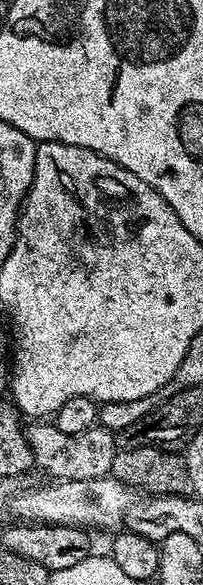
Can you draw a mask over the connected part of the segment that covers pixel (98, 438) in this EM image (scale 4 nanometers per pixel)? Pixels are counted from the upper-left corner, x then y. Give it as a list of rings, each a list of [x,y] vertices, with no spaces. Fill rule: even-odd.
[[[33,423],[25,429],[25,438],[33,456],[34,466],[46,473],[46,478],[58,481],[99,479],[111,474],[111,463],[117,454],[117,438],[98,423],[79,435],[66,435],[56,423]]]

